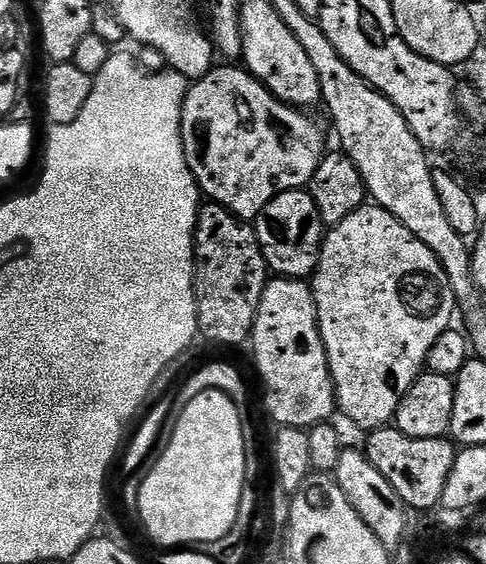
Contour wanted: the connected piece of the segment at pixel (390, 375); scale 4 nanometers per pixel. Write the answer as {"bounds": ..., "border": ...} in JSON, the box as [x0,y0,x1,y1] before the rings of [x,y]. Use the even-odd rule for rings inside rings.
{"bounds":[311,203,457,431],"border":[[[366,203],[351,215],[347,215],[347,219],[343,219],[343,223],[332,226],[326,232],[321,242],[321,258],[311,278],[311,288],[317,304],[317,322],[323,339],[323,347],[327,351],[327,363],[331,371],[333,393],[337,396],[339,413],[342,413],[347,420],[354,421],[359,428],[365,429],[364,431],[388,426],[397,416],[401,396],[412,387],[426,368],[431,347],[435,347],[435,339],[439,339],[439,335],[443,335],[443,331],[450,329],[455,321],[457,300],[451,291],[451,283],[447,279],[439,259],[418,237],[411,235],[411,231],[407,231],[407,227],[403,227],[403,223],[399,223],[399,219],[395,219],[395,215],[391,215],[376,203]]]}

